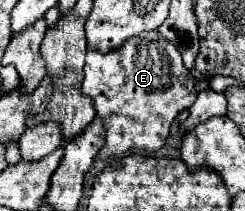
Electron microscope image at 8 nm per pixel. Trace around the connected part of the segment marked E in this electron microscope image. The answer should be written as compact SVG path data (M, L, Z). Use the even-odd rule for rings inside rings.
M157 31L139 33L125 41L121 49L105 55L89 51L81 91L95 101L97 117L103 121L105 145L97 155L99 159L119 157L133 149L159 151L177 113L189 109L197 99L195 77L185 69L181 53Z

